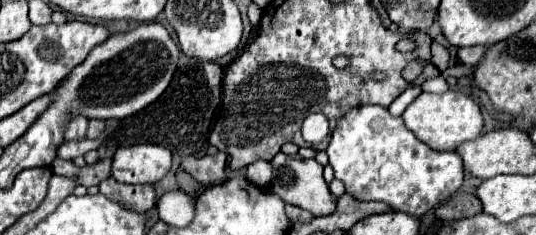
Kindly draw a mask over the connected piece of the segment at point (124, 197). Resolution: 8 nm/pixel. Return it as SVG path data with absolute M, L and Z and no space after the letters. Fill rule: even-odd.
M109 177L99 183L99 193L139 213L147 213L151 207L155 207L155 187L153 185L125 185Z

